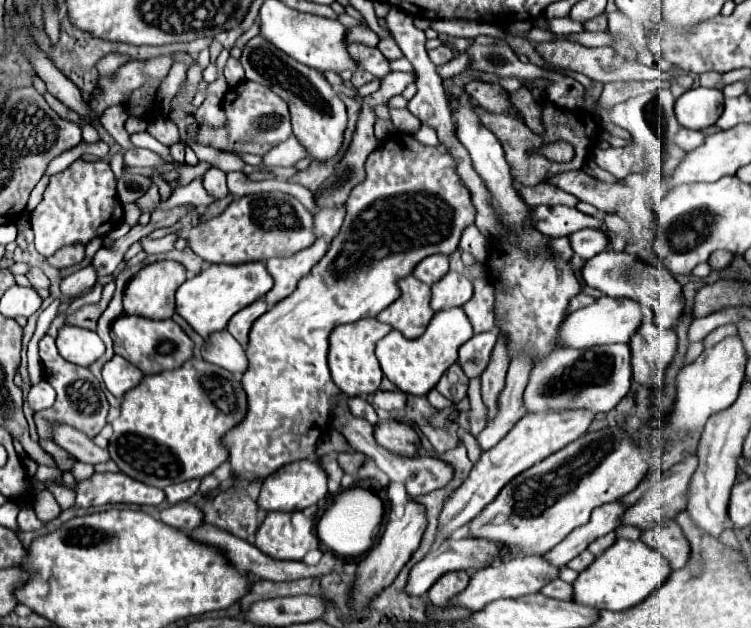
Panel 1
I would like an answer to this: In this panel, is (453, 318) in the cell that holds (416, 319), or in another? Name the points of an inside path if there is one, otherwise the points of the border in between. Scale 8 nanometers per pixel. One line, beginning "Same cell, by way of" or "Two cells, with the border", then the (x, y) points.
Two cells, with the border (392, 329), (400, 331), (407, 339), (419, 338), (427, 330), (427, 327), (429, 326), (431, 319), (434, 317), (434, 312)

